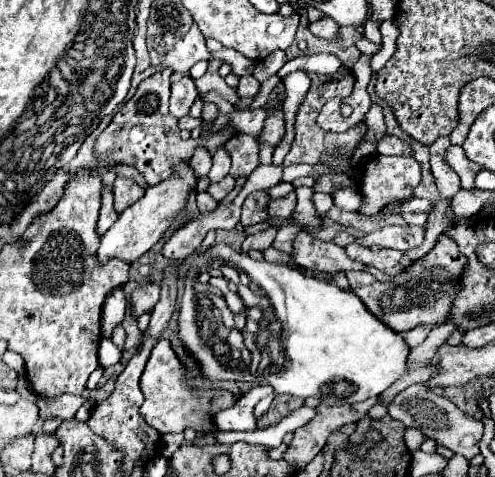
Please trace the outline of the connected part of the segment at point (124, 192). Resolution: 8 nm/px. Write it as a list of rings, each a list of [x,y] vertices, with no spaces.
[[[117,177],[115,185],[113,185],[113,195],[115,195],[115,211],[123,213],[127,207],[131,207],[139,197],[143,197],[145,189],[139,187],[135,181],[131,179],[121,179]]]

